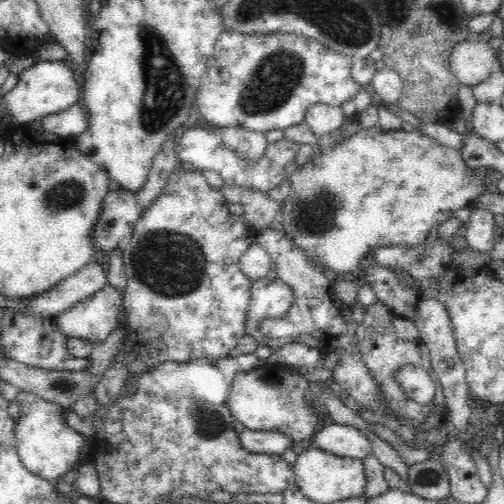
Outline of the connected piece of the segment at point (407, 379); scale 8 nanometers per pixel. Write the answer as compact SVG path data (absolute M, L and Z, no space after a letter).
M414 364L402 365L393 374L399 388L418 404L428 404L434 400L434 383L424 367Z

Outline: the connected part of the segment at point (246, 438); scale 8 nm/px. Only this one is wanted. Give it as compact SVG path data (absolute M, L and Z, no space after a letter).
M245 429L238 434L238 437L240 437L242 447L254 453L274 453L282 455L283 452L286 452L294 444L288 433L278 429Z

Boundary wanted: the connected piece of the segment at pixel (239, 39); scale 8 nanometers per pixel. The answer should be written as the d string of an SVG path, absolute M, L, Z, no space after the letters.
M224 30L215 40L213 55L208 59L203 72L196 100L201 123L215 128L239 126L248 130L266 133L269 130L286 130L289 126L300 124L306 110L314 104L329 104L340 107L346 100L354 98L362 85L352 79L353 57L334 51L316 39L290 33L244 33Z

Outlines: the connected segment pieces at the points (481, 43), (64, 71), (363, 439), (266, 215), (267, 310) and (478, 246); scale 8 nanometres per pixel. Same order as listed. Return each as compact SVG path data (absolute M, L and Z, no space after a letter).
M472 37L455 44L449 63L459 84L473 87L497 66L497 51L490 46L489 41Z
M58 53L50 57L42 57L28 69L18 74L19 80L16 86L2 97L13 123L18 125L29 125L34 120L43 119L56 112L64 112L66 108L74 106L80 101L80 89L74 79L72 67L62 63L62 56Z
M331 423L320 425L313 434L313 446L336 456L362 460L372 453L374 444L358 428L352 425Z
M226 185L220 189L226 197L226 201L232 204L240 204L244 207L243 218L253 230L269 227L281 208L268 193Z
M280 279L252 281L250 300L246 320L244 320L245 333L260 336L258 324L266 318L282 318L292 306L292 289Z
M473 208L466 224L466 240L469 250L490 253L496 234L494 215L488 209Z

